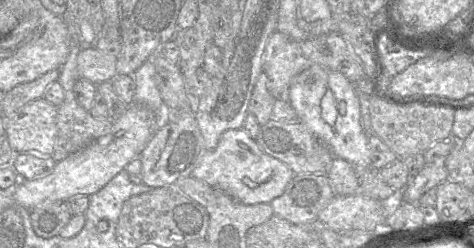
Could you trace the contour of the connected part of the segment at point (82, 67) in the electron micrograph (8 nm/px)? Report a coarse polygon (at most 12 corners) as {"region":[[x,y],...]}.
{"region":[[81,50],[78,73],[93,84],[112,81],[117,57]]}

